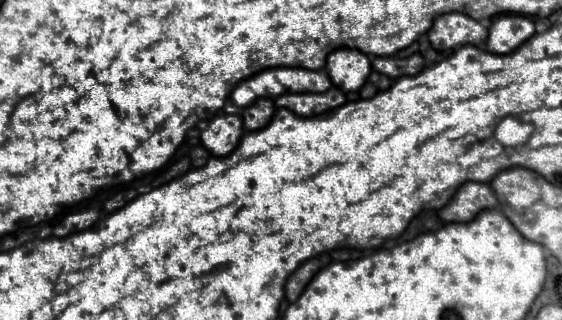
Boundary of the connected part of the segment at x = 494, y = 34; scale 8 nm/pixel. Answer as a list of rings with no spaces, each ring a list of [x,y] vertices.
[[[496,16],[490,26],[486,50],[494,54],[508,54],[534,36],[534,32],[534,22],[526,16]]]

